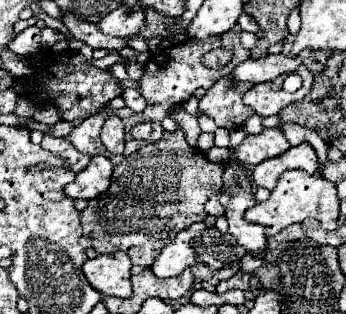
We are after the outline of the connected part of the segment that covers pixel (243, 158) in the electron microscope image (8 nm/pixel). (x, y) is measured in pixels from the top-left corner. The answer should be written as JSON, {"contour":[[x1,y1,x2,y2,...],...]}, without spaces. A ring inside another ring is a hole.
{"contour":[[263,129,259,135,247,135,245,141,233,151,233,157,245,167,255,167,265,159,273,159,289,149,281,129]]}

